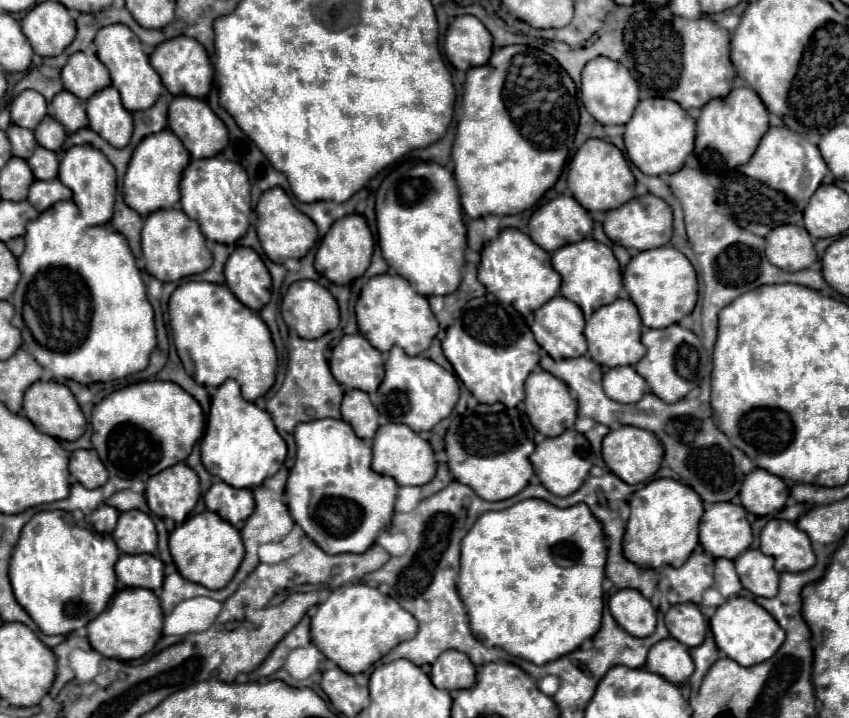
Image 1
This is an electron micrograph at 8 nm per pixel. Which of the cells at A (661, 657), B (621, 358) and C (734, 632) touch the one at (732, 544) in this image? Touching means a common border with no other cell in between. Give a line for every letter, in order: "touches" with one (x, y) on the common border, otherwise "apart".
A: apart
B: apart
C: apart

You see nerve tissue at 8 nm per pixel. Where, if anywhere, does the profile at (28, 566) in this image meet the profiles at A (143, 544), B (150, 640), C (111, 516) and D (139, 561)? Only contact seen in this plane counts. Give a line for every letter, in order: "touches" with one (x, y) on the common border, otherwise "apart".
A: touches (115, 544)
B: touches (103, 610)
C: touches (98, 532)
D: touches (114, 569)

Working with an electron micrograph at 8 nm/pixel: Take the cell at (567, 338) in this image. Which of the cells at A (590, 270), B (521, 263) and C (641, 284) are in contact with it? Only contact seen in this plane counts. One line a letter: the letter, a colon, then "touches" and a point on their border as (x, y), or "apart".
A: touches (575, 303)
B: touches (546, 301)
C: apart

